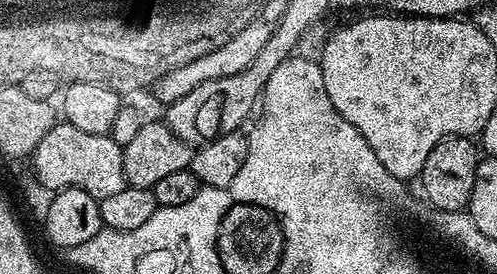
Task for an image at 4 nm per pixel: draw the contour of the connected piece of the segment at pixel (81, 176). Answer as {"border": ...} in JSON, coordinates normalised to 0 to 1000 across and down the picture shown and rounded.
{"border":[[[117,442],[103,478],[89,485],[89,515],[72,529],[64,569],[66,650],[115,697],[151,682],[169,690],[169,704],[185,704],[185,719],[195,730],[225,719],[225,704],[241,704],[241,690],[258,675],[249,646],[245,544],[221,489],[169,485],[153,471],[153,456]]]}

